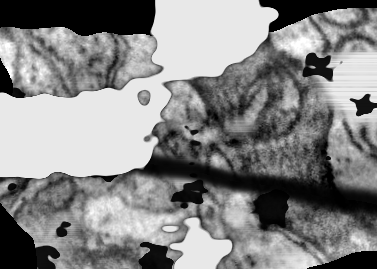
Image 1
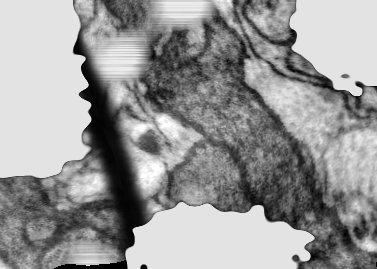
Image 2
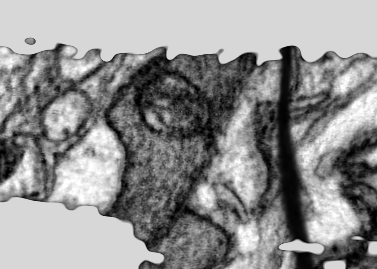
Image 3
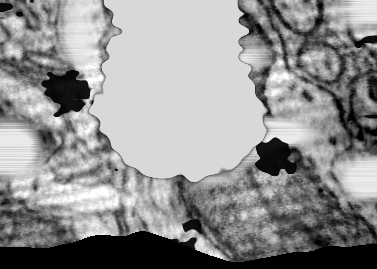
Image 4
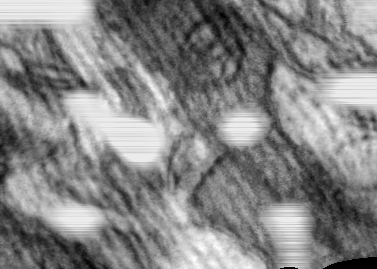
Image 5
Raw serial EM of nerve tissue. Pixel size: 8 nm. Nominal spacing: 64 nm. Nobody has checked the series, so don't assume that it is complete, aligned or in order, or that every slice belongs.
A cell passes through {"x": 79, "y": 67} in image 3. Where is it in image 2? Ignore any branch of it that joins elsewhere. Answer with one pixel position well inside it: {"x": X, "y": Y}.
{"x": 270, "y": 14}

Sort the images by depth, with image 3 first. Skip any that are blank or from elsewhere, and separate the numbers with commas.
3, 5, 4, 1, 2

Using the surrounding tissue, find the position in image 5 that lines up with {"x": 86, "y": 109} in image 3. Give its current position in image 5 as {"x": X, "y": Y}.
{"x": 285, "y": 46}

